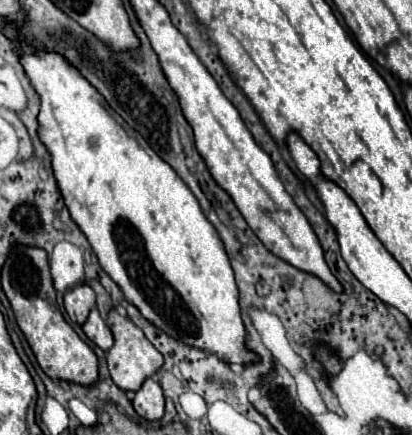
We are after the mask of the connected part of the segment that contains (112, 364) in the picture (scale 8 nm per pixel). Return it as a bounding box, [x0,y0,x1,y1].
[107,310,163,392]

